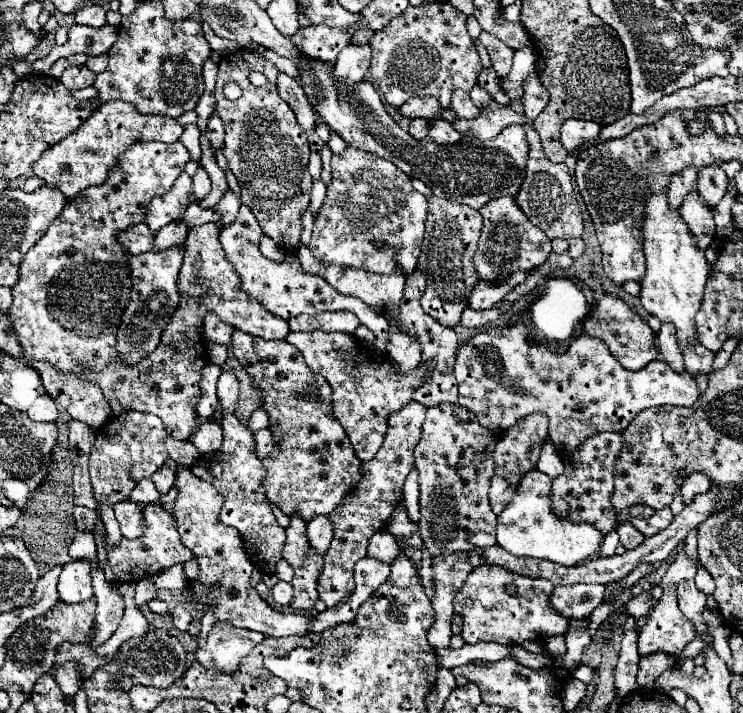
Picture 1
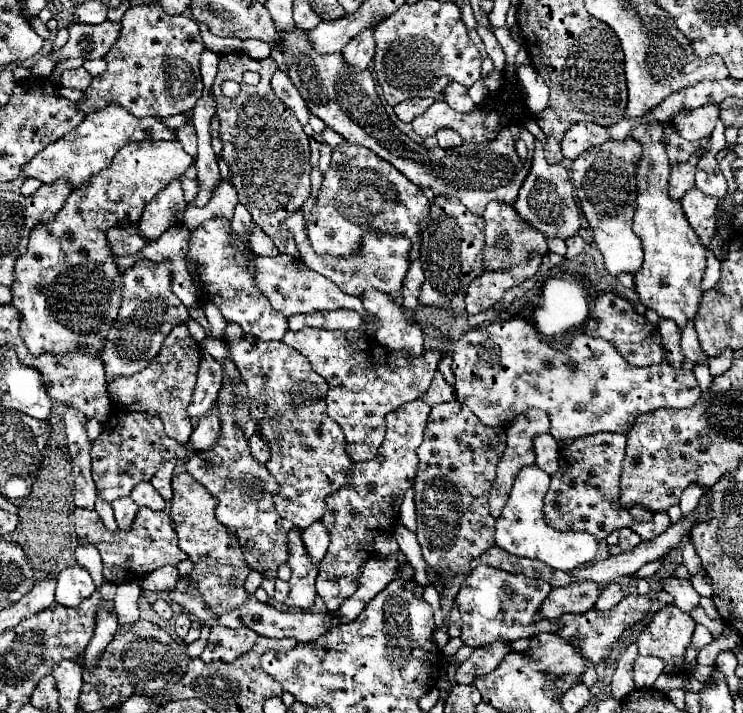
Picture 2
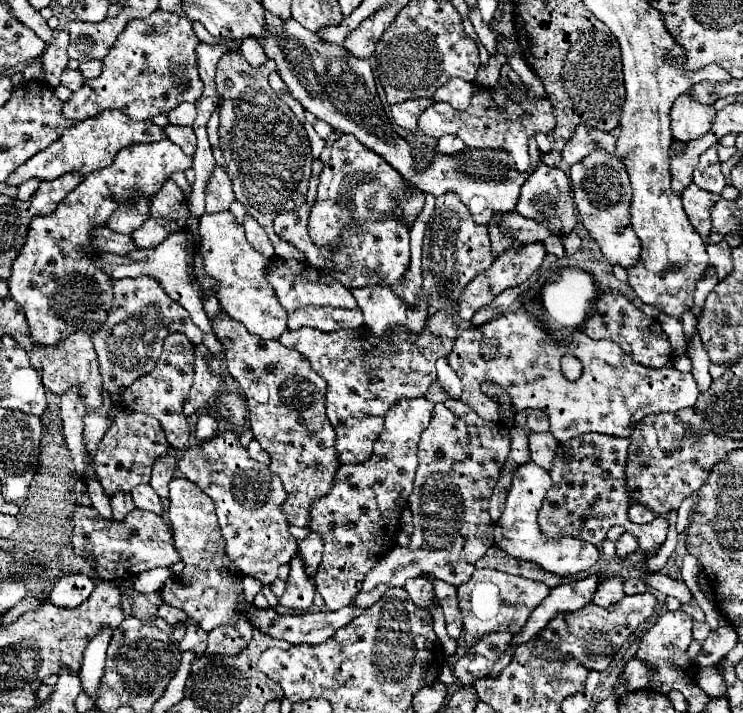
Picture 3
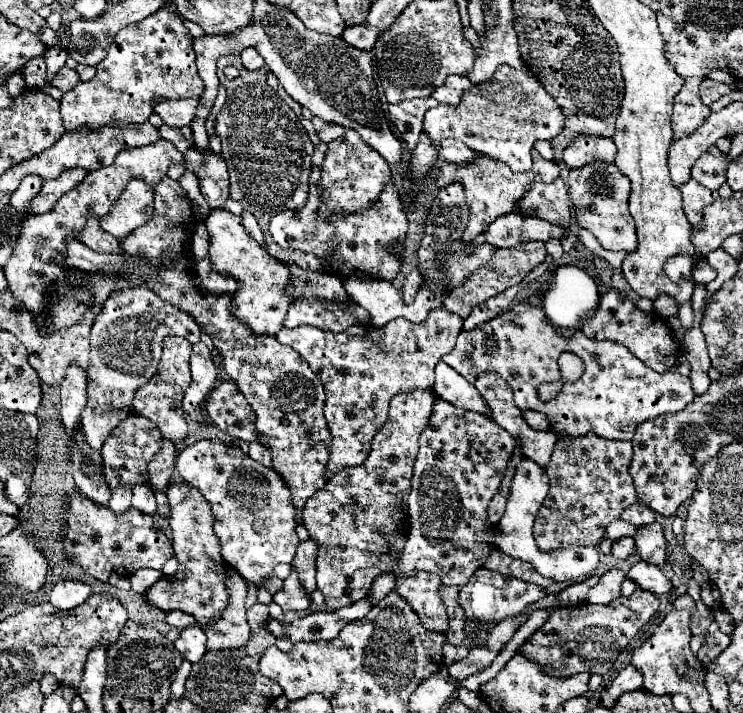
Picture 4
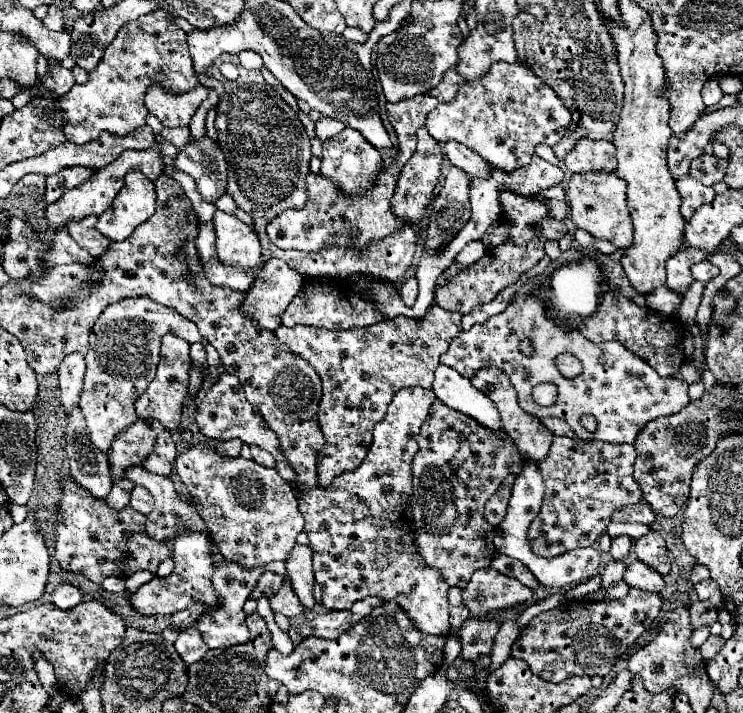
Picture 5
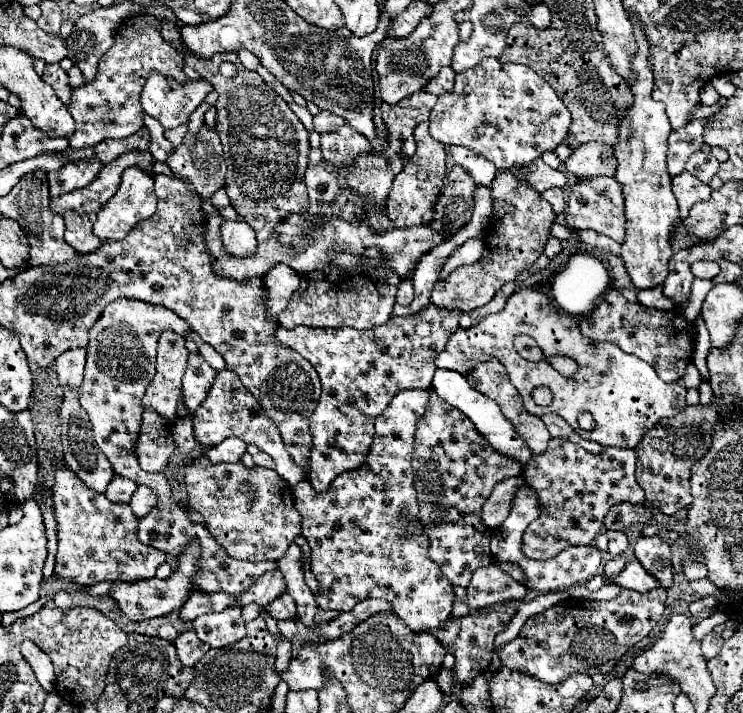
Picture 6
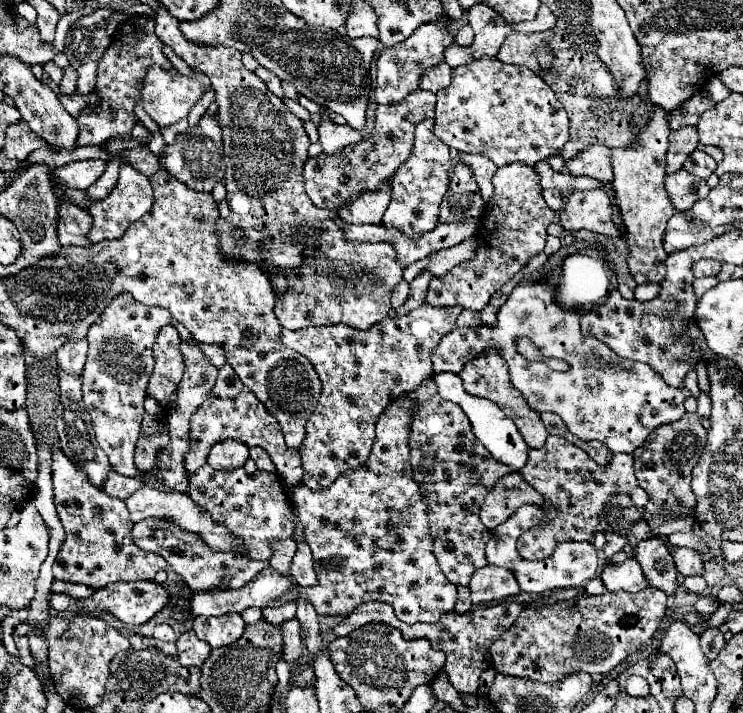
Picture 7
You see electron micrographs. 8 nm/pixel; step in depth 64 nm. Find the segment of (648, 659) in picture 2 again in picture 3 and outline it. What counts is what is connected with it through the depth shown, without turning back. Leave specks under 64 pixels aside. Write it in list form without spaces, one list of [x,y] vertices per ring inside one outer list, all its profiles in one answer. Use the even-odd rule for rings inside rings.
[[[632,658],[622,672],[622,682],[628,686],[628,690],[646,690],[648,688],[648,680],[652,676],[652,670],[640,662],[638,658]]]

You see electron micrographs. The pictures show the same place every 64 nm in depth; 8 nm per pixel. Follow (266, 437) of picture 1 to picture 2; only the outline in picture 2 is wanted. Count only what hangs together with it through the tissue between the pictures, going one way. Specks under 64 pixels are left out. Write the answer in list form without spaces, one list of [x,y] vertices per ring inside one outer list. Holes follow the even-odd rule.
[[[254,434],[254,436],[250,438],[250,452],[252,452],[254,460],[258,460],[260,464],[266,464],[266,462],[268,462],[268,456],[270,456],[268,444],[266,444],[258,434]]]

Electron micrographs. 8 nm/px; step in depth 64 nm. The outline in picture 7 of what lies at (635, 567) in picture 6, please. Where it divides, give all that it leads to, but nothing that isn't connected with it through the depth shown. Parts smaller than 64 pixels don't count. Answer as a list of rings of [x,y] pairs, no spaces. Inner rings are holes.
[[[628,558],[622,564],[606,564],[600,572],[600,580],[608,592],[640,592],[642,588],[648,588],[642,568],[634,558]]]

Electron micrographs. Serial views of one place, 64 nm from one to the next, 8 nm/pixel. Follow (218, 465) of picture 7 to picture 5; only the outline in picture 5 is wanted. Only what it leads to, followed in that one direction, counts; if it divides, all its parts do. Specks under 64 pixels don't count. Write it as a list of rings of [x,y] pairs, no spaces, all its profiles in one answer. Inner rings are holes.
[[[226,440],[226,442],[220,442],[216,446],[216,452],[220,456],[228,456],[228,458],[238,458],[240,456],[240,450],[242,450],[242,442],[240,440]]]

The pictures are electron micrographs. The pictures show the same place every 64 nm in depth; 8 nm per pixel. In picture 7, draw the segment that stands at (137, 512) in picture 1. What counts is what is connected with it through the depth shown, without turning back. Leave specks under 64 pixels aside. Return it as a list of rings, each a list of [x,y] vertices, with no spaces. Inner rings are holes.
[[[110,472],[108,480],[104,480],[104,490],[108,492],[108,496],[126,500],[130,494],[134,494],[144,482],[136,480],[136,478],[128,478],[128,476],[120,476],[118,472]]]

